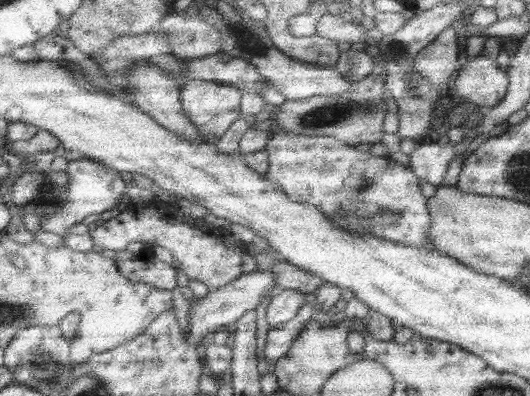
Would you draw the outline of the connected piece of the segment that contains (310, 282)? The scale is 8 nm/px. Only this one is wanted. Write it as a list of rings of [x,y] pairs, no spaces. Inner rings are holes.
[[[260,253],[256,257],[259,260],[258,271],[272,271],[276,275],[277,289],[298,290],[306,295],[316,294],[322,284],[327,282],[321,276],[312,274],[295,264],[277,260],[269,253]]]

